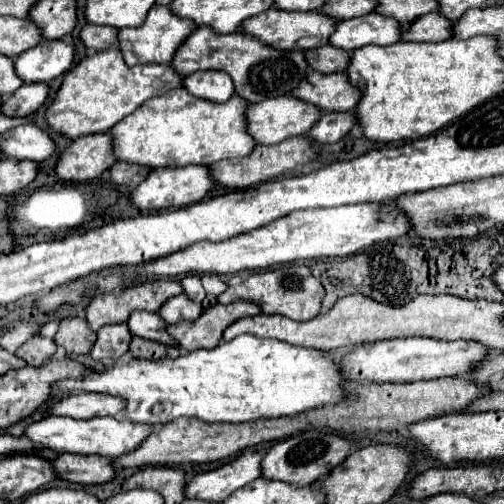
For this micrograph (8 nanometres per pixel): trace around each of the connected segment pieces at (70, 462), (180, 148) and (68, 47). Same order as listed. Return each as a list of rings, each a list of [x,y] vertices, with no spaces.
[[[58,454],[54,462],[54,472],[58,474],[58,478],[68,480],[68,482],[76,482],[76,484],[104,484],[108,480],[114,478],[114,468],[110,466],[110,458],[102,458],[102,456],[82,456],[82,454]]]
[[[182,86],[174,88],[158,98],[150,98],[150,102],[144,102],[134,114],[126,116],[110,130],[114,156],[120,162],[152,170],[188,164],[208,166],[226,158],[248,156],[256,144],[244,128],[246,106],[248,104],[240,96],[230,98],[230,102],[224,104],[212,104],[190,96]]]
[[[42,40],[38,46],[14,58],[14,70],[22,82],[50,82],[62,76],[74,58],[74,44],[62,40]]]

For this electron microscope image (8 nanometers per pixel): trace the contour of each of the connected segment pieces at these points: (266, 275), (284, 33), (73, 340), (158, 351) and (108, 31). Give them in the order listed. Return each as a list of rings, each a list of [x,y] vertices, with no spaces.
[[[292,266],[292,268],[278,268],[278,270],[248,274],[238,284],[228,286],[228,290],[218,296],[218,302],[230,304],[236,300],[248,300],[248,302],[258,304],[264,314],[282,314],[292,320],[306,322],[320,314],[324,294],[326,294],[326,290],[322,288],[318,278],[314,278],[306,266]]]
[[[268,8],[262,14],[256,14],[254,18],[246,18],[246,22],[242,22],[240,32],[262,40],[262,44],[266,44],[270,48],[290,52],[290,50],[308,50],[308,48],[324,46],[328,42],[328,36],[332,34],[334,26],[336,26],[336,20],[332,20],[320,12],[286,12],[286,10],[278,10],[278,8]]]
[[[62,318],[54,342],[68,354],[88,354],[96,342],[96,332],[84,318]]]
[[[134,336],[132,344],[130,344],[130,354],[134,358],[156,360],[156,358],[176,358],[176,356],[180,356],[180,350],[174,346],[164,346],[164,344],[158,344],[152,340],[142,340],[142,338]]]
[[[86,24],[80,30],[80,40],[86,46],[88,52],[98,52],[98,50],[108,50],[116,46],[116,32],[110,26],[96,26],[96,24]]]

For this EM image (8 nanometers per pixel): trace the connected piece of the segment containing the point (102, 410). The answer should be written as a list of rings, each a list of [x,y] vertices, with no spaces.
[[[74,394],[50,408],[50,414],[70,416],[70,418],[96,418],[96,416],[114,416],[122,412],[126,402],[122,398],[114,398],[110,394]]]

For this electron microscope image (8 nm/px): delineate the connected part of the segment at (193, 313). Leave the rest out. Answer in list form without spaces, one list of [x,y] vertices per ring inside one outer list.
[[[182,294],[182,296],[170,298],[158,310],[158,314],[166,320],[166,324],[176,324],[180,320],[196,320],[202,314],[202,310],[204,310],[202,304],[196,304],[190,298],[186,298],[186,294]]]

